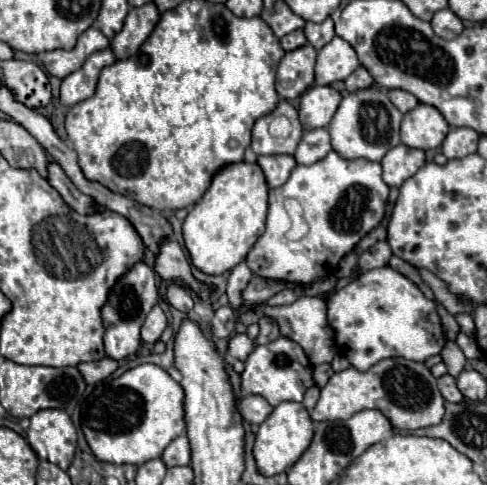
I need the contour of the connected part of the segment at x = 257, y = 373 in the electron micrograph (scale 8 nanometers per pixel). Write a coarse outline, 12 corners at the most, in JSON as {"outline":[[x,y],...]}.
{"outline":[[288,337],[258,345],[240,375],[272,407],[302,401],[312,365]]}

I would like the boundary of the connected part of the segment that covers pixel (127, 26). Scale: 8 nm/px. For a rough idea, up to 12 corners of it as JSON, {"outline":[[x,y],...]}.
{"outline":[[154,3],[132,7],[110,41],[128,59],[148,39],[160,13]]}

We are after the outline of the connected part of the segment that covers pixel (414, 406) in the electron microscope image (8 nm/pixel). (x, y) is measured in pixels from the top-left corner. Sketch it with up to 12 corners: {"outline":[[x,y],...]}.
{"outline":[[392,357],[334,373],[310,415],[378,409],[396,429],[442,421],[424,363]]}

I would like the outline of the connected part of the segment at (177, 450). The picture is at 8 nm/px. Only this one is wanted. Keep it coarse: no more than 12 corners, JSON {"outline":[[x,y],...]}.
{"outline":[[184,435],[176,437],[162,461],[166,467],[190,465],[190,445]]}

